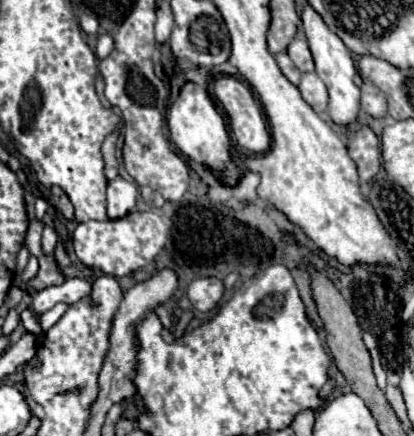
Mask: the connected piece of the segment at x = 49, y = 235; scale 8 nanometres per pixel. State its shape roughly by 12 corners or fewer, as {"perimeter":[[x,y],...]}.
{"perimeter":[[45,227],[41,249],[53,255],[57,241],[55,229]]}

